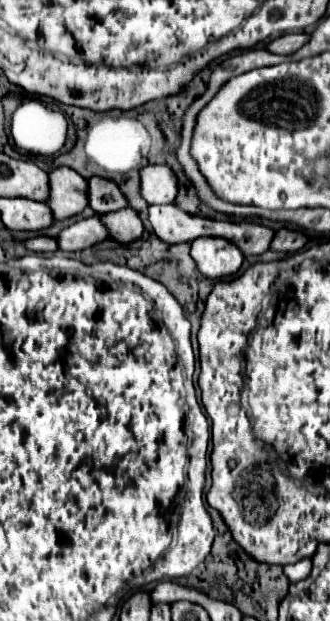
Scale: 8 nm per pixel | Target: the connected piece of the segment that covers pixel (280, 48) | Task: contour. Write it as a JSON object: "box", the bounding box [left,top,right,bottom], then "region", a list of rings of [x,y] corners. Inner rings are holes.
{"box":[266,34,308,54],"region":[[[282,34],[278,38],[274,38],[270,44],[266,44],[266,50],[268,52],[274,52],[274,54],[292,54],[296,52],[304,42],[308,40],[308,34]]]}

